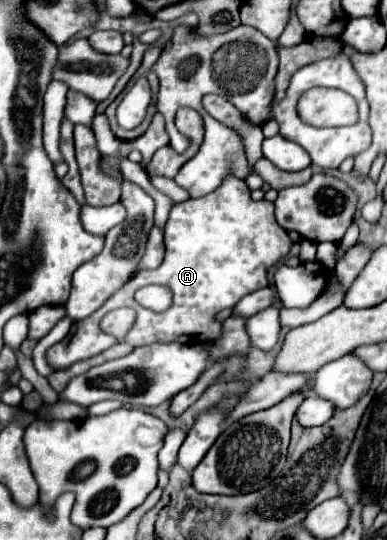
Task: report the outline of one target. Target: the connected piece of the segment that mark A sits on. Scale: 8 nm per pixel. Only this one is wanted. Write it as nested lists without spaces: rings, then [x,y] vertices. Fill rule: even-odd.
[[[228,177],[228,179],[224,179],[224,183],[216,191],[212,191],[212,195],[204,195],[200,199],[188,199],[188,201],[178,203],[178,205],[172,207],[170,217],[166,221],[164,245],[166,245],[166,257],[164,257],[164,261],[158,269],[140,271],[122,291],[114,293],[98,311],[94,311],[90,317],[86,317],[82,321],[74,321],[68,335],[60,343],[56,343],[48,349],[46,357],[48,357],[48,363],[54,369],[68,369],[72,363],[94,357],[94,355],[106,351],[108,347],[112,347],[116,343],[116,339],[112,335],[100,331],[98,323],[108,311],[118,309],[118,307],[132,307],[138,313],[134,327],[128,331],[128,335],[124,339],[132,347],[150,345],[150,343],[170,343],[170,341],[182,341],[182,343],[188,343],[188,341],[202,341],[202,343],[216,341],[222,335],[222,323],[216,321],[216,315],[226,307],[234,307],[244,295],[266,287],[268,285],[268,269],[274,267],[282,257],[288,255],[288,251],[292,247],[292,241],[290,241],[288,233],[276,223],[274,205],[270,201],[264,201],[264,199],[262,201],[252,201],[248,185],[242,179]],[[146,285],[164,285],[164,287],[168,287],[172,291],[170,309],[166,309],[162,313],[156,313],[156,311],[150,311],[150,309],[138,305],[134,301],[134,291],[140,289],[140,287],[146,287]]]

